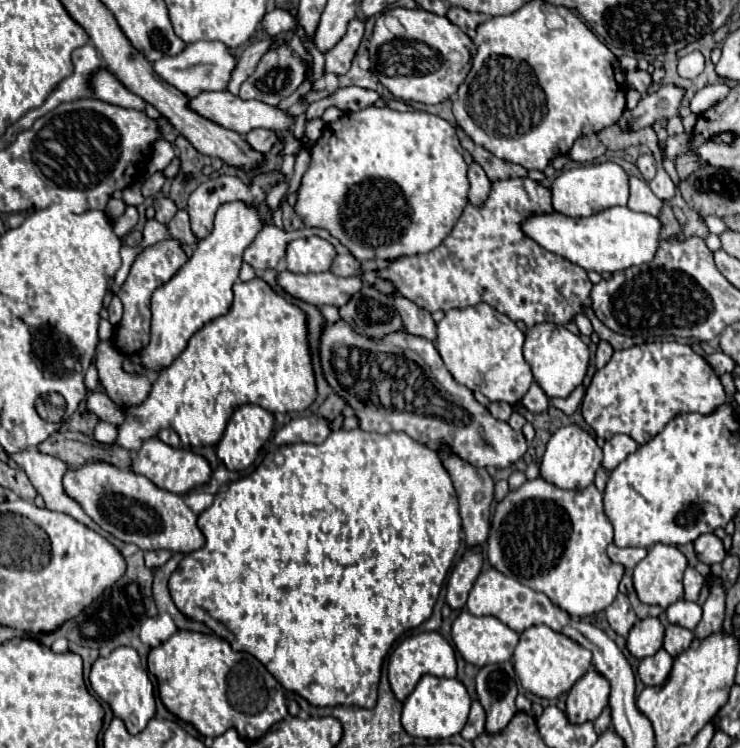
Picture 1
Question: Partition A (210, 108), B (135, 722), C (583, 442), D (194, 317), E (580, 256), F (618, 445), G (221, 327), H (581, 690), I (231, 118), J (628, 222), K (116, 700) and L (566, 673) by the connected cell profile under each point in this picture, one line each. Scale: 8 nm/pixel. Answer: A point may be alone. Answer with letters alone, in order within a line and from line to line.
A I
B K
C
D
E J
F
G
H
L

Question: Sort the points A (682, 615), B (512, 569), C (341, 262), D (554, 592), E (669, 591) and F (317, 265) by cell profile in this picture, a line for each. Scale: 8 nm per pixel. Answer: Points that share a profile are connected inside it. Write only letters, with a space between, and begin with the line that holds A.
A
B D
C
E
F

